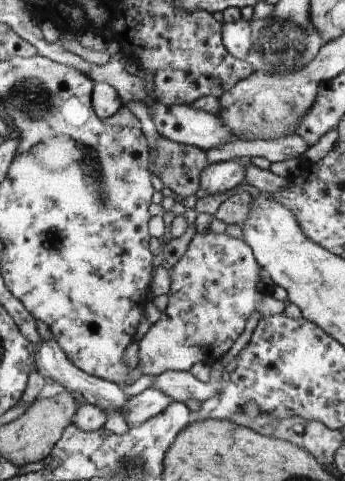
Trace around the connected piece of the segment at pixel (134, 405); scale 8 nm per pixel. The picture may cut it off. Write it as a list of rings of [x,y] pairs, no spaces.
[[[149,387],[127,401],[124,419],[130,427],[157,417],[173,402],[162,390]]]

